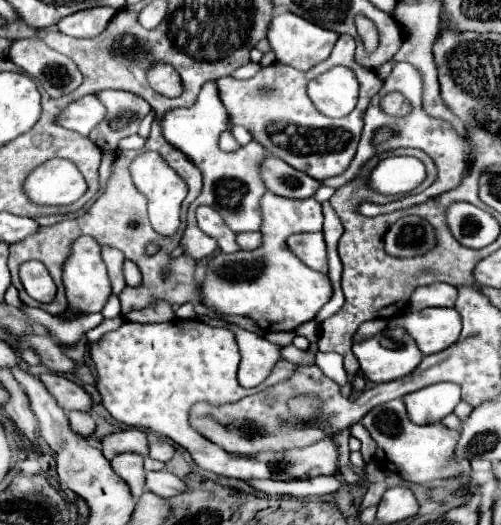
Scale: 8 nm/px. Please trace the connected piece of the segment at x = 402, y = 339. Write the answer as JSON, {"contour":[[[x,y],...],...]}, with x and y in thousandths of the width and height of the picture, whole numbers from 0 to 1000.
{"contour":[[[790,625],[790,629],[770,629],[762,636],[743,640],[739,648],[727,648],[719,655],[703,659],[715,690],[719,690],[719,705],[723,712],[743,724],[743,728],[782,728],[794,720],[814,716],[846,682],[846,674],[834,667],[830,651],[822,648],[822,640],[806,629],[806,625]]]}

